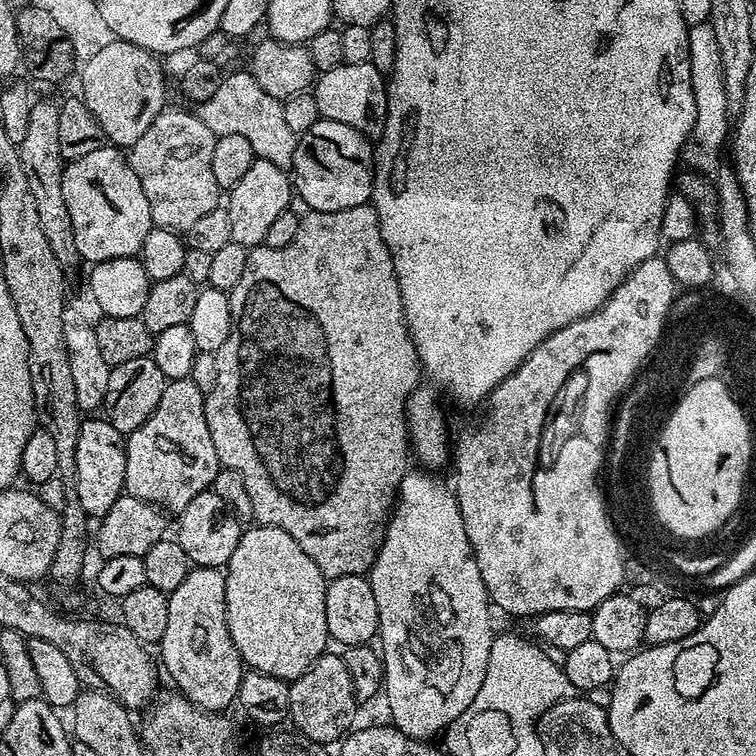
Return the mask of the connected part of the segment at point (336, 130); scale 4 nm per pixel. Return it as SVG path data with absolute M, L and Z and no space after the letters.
M321 118L310 126L310 130L299 133L290 172L294 177L295 195L306 198L314 212L337 212L362 206L372 198L372 183L376 173L373 141L354 130L354 126Z

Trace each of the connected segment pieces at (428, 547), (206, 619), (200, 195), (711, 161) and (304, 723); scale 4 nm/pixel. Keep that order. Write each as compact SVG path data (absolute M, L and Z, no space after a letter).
M409 471L402 478L400 491L396 497L396 507L392 509L392 517L388 520L388 529L384 535L378 558L372 567L370 579L374 590L374 602L378 602L378 622L380 623L378 651L384 661L382 696L383 699L388 699L388 712L392 715L391 723L402 734L413 736L415 740L428 742L433 739L431 736L439 737L455 722L458 714L462 714L462 710L466 710L466 706L470 706L470 702L474 702L474 694L478 694L478 690L482 686L482 678L486 678L486 666L490 662L490 646L494 629L492 629L493 609L490 607L488 588L482 582L482 574L478 570L476 556L468 541L466 526L462 522L462 510L456 501L455 491L449 485L447 488L442 481L435 480L432 477L435 475L431 471L419 471Z
M193 567L186 574L182 586L168 593L170 615L166 634L158 645L158 660L177 684L179 695L185 696L205 712L223 713L224 708L237 703L240 683L246 671L226 622L225 573L219 568Z
M165 110L150 122L150 130L132 144L132 169L138 174L138 182L142 182L146 202L150 202L155 227L183 234L221 203L222 189L214 182L214 169L210 167L216 137L197 113L195 116L192 112Z
M711 22L693 24L689 27L688 49L690 50L696 117L694 118L694 130L690 130L688 141L684 143L682 160L683 163L688 163L685 165L693 172L712 174L721 167L720 155L723 152L725 155L726 152L726 141L730 136L730 113L728 95L722 76L722 54L718 50L718 38L714 35L714 26Z
M343 655L319 656L298 679L289 683L288 689L290 690L288 714L291 723L296 723L295 731L308 740L313 740L317 746L335 745L337 741L347 736L357 723L355 720L358 701L354 694L354 682L350 682L350 670L346 670Z

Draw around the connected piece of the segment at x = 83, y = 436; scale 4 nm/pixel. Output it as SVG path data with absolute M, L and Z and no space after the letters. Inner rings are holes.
M84 418L78 430L78 450L76 451L76 493L85 517L104 517L116 499L125 495L126 478L126 436L114 430L106 418Z

